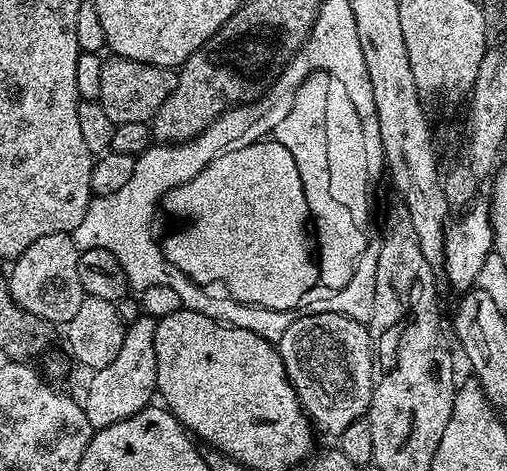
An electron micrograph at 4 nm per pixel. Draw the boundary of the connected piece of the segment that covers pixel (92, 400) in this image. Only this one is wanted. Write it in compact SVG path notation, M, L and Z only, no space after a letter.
M142 315L138 320L125 327L122 347L118 350L117 357L106 367L97 369L88 384L86 390L86 398L83 399L84 413L87 421L90 422L92 428L105 428L113 425L114 422L128 418L132 414L136 414L138 410L149 407L155 397L157 386L157 354L154 347L154 338L157 336L157 319L151 316Z

